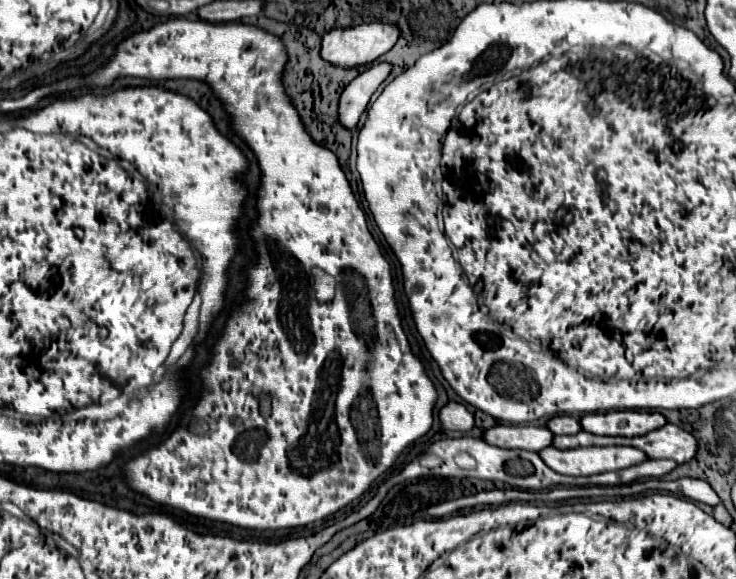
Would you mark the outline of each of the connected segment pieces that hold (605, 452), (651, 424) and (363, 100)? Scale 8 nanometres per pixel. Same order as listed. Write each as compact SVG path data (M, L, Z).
M549 446L539 452L543 462L559 474L567 476L591 476L603 472L617 472L643 460L649 460L647 454L629 446L587 446L575 450L557 450Z
M615 410L603 414L587 414L581 418L583 430L605 436L645 436L647 432L659 430L667 418L661 412L635 412Z
M373 62L369 68L365 68L359 76L355 76L347 84L347 88L343 90L341 100L339 100L339 120L343 126L347 126L347 128L357 126L373 92L389 76L391 68L393 66L387 62Z

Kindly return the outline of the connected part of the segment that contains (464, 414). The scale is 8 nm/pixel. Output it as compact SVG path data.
M449 402L445 408L441 408L439 418L447 430L469 432L475 428L475 416L459 402Z

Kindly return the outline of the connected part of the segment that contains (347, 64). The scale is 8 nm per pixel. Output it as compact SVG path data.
M371 22L353 28L333 28L323 36L321 56L343 68L353 68L377 60L381 54L389 52L401 30L397 24Z

